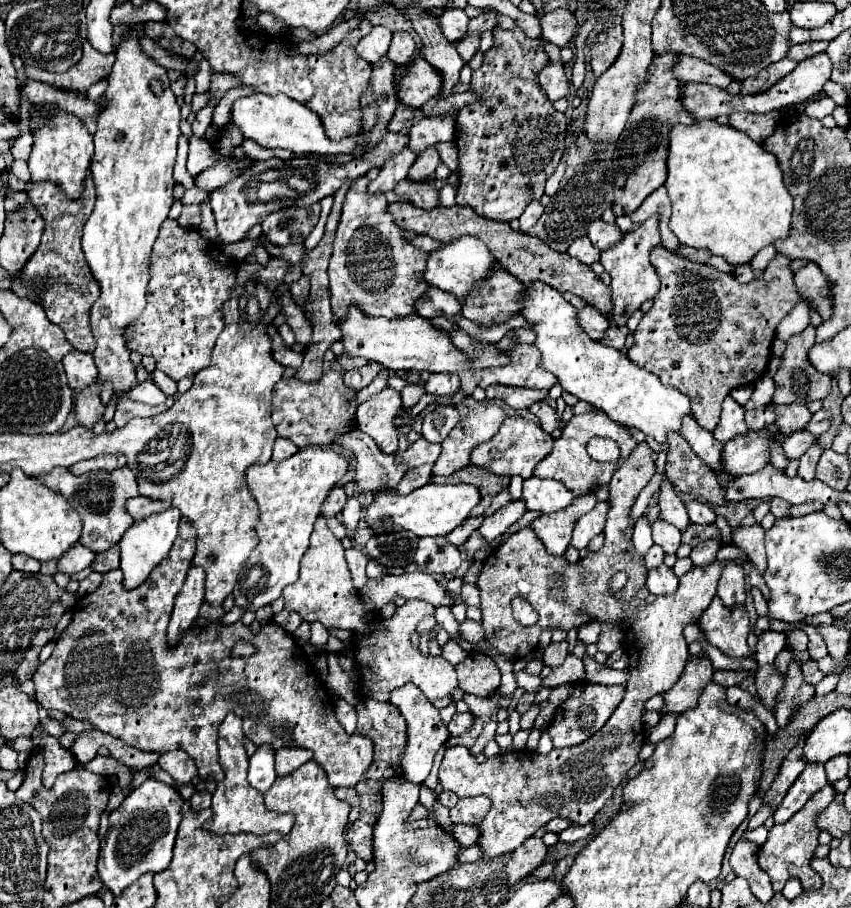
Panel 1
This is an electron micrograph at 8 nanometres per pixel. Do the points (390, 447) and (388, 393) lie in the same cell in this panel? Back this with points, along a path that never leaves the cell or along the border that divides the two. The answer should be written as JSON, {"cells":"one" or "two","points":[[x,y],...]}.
{"cells":"one","points":[[392,436],[386,404]]}

